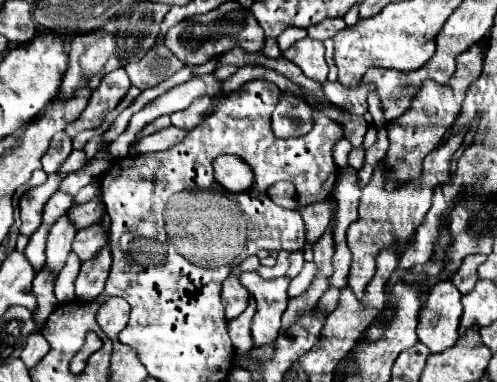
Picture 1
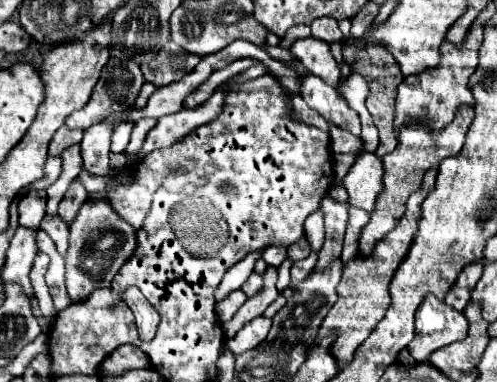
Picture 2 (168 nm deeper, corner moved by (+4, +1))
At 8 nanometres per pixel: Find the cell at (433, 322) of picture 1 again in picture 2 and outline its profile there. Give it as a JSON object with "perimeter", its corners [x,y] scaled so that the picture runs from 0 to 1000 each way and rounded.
{"perimeter":[[[857,777],[837,819],[837,882],[817,919],[837,950],[853,950],[877,914],[926,893],[938,877],[942,840],[930,819],[901,809],[901,798],[877,788],[877,777]]]}

